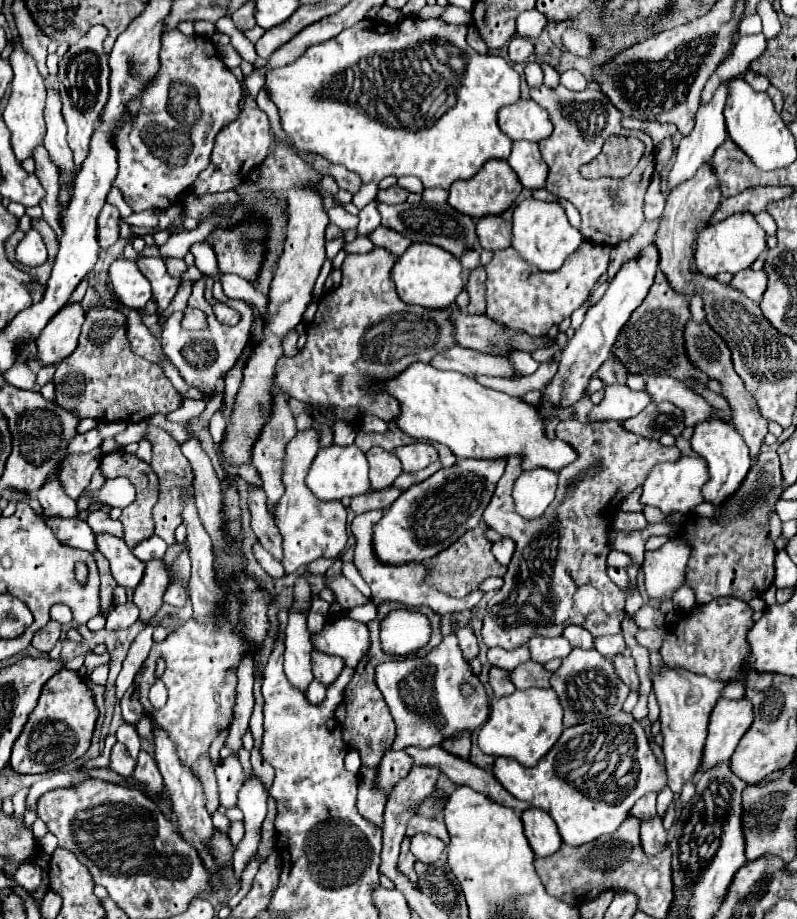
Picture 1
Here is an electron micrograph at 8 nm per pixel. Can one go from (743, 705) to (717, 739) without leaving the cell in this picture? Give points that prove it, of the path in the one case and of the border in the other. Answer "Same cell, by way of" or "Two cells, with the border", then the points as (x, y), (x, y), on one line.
Same cell, by way of (723, 720)

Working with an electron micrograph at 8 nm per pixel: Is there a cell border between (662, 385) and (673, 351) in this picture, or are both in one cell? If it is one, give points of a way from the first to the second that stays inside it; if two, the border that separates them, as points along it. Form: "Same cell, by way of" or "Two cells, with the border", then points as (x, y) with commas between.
Two cells, with the border (645, 379), (648, 379), (650, 376), (666, 375), (683, 380), (688, 383), (688, 386), (694, 392), (703, 396), (703, 399), (710, 404), (714, 412)

